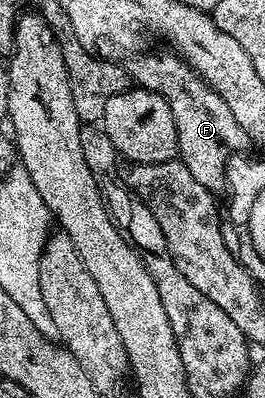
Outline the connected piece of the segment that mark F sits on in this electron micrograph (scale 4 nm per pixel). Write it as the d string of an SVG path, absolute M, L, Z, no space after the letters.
M179 54L172 55L140 55L133 63L127 64L128 74L141 88L156 91L169 103L177 123L177 145L179 147L179 162L194 173L194 178L213 193L225 190L225 175L228 161L233 153L243 152L244 146L249 146L247 133L234 121L234 113L218 97L218 93L208 83L205 83L185 59Z

